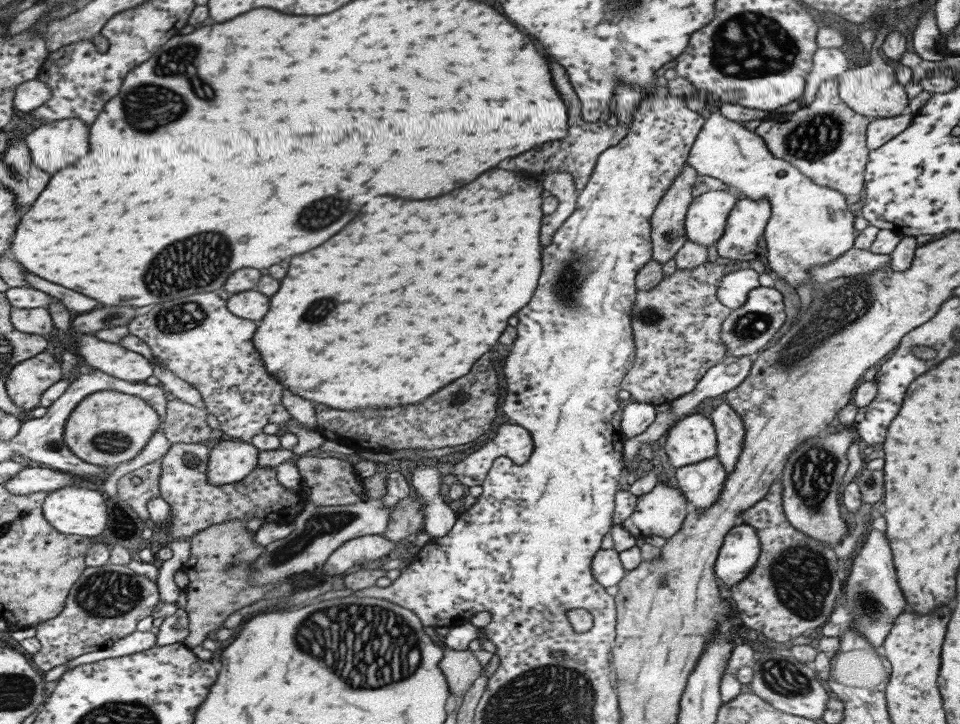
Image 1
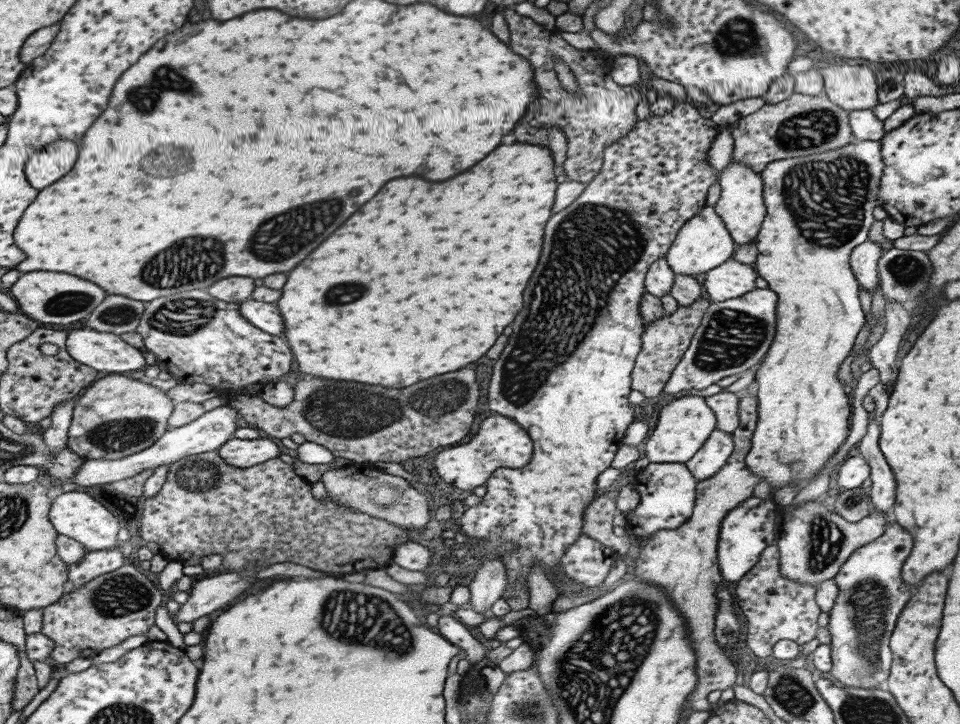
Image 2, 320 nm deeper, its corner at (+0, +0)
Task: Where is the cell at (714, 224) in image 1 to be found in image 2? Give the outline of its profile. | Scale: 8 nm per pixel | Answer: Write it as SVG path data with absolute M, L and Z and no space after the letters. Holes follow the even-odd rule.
M705 205L677 231L671 246L664 254L664 259L674 275L690 274L695 276L695 274L701 274L701 272L706 273L731 259L733 244L730 234L721 222L719 215L714 211L714 207Z

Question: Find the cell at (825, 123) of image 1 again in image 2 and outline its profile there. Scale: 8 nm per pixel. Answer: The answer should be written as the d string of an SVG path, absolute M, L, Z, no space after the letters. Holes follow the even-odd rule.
M792 93L777 104L765 104L751 114L728 126L733 139L732 160L760 173L768 162L827 152L845 146L853 140L848 112L829 101L826 94Z

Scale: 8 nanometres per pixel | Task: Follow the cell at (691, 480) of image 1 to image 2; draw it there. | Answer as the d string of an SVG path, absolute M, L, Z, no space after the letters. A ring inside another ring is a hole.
M713 429L699 450L684 463L684 466L696 481L705 480L719 472L731 455L733 447L734 444L728 432Z

